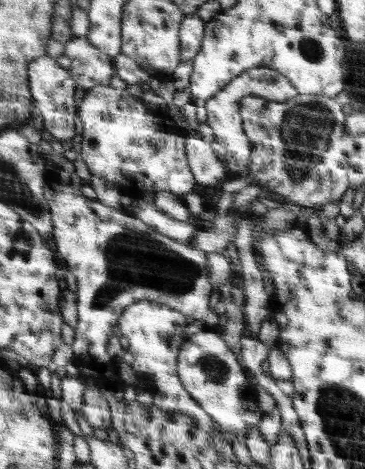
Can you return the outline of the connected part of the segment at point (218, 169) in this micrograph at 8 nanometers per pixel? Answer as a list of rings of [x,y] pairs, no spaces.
[[[195,132],[188,136],[186,157],[191,158],[190,169],[198,184],[217,187],[229,178],[226,165],[215,155],[210,142],[199,138]]]

